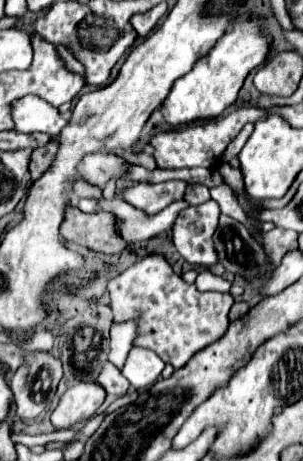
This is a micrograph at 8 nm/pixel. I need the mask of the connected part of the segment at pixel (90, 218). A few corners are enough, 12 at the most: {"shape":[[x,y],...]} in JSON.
{"shape":[[66,209],[62,237],[102,253],[120,253],[112,213]]}

